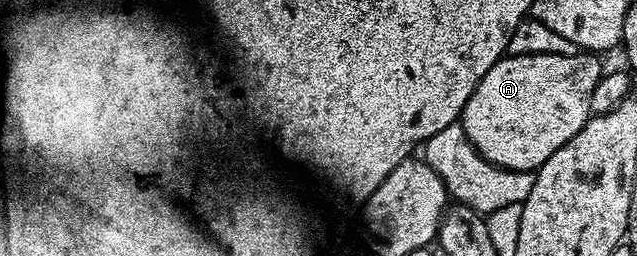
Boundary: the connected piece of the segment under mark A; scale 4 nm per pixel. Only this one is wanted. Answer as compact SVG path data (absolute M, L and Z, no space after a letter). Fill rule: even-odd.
M593 53L575 56L506 54L487 69L483 81L479 81L475 93L471 93L459 122L480 154L495 166L536 172L555 149L567 145L567 141L571 141L590 119L591 93L595 93L595 85L603 74L603 66L597 59L600 58Z

